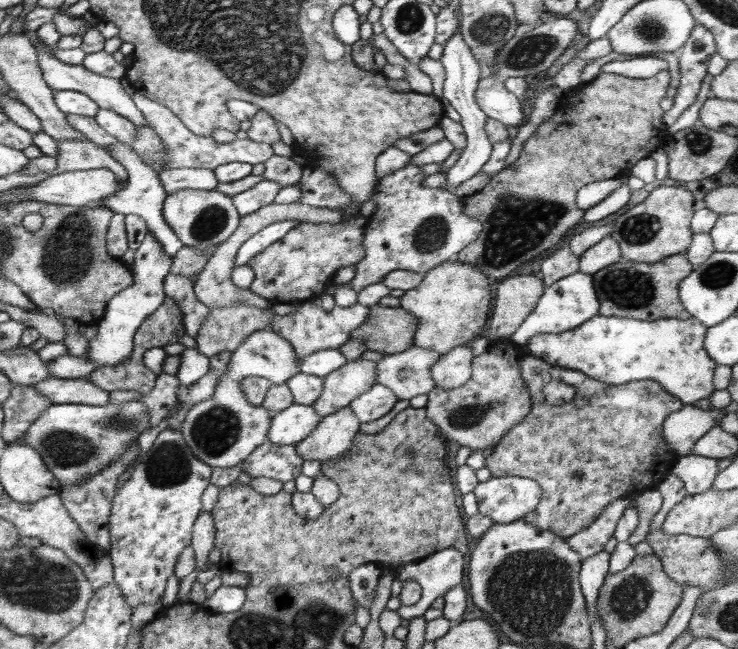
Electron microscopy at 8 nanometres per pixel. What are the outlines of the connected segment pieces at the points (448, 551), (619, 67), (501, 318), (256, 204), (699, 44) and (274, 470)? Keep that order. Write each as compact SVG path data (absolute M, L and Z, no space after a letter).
M450 547L436 551L434 554L430 554L430 556L426 556L418 561L398 566L395 570L392 570L398 580L402 582L416 580L420 584L420 587L422 587L420 600L416 604L412 604L412 606L404 606L402 604L396 610L401 618L410 620L416 616L422 617L438 597L443 597L446 592L452 589L452 586L460 584L463 581L462 578L464 578L466 559L467 557L460 553L460 551L457 551L454 547Z
M655 54L646 55L642 57L634 56L630 60L617 60L604 64L602 72L610 74L622 74L628 78L652 78L661 70L667 70L668 62L662 60Z
M533 274L504 277L496 288L492 316L484 331L486 338L510 338L537 306L544 287L544 281Z
M263 179L253 188L236 194L231 200L235 210L238 211L241 217L256 212L262 206L272 204L280 189L281 187L276 182Z
M696 21L686 44L679 49L680 85L672 108L663 114L664 124L668 127L696 101L702 81L711 69L714 54L716 42L712 32Z
M269 441L260 445L242 460L242 472L252 477L268 477L286 482L294 480L302 472L303 458L294 445L276 445Z

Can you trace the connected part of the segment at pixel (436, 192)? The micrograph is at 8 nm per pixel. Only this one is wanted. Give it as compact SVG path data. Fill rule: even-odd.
M410 164L377 182L375 194L370 199L375 197L378 204L364 228L364 258L355 264L355 276L350 281L356 294L362 287L382 282L384 275L394 269L426 273L432 267L454 260L463 248L479 238L483 227L472 217L464 214L460 198L452 191L442 188L425 188L424 180L425 175L421 168Z

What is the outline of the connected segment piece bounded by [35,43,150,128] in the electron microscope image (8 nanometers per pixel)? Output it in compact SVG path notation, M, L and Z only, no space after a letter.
M42 43L36 46L35 49L36 54L38 54L40 68L43 72L44 82L46 82L53 91L64 90L84 93L85 95L88 95L90 99L94 100L99 108L114 111L116 114L131 120L136 126L150 127L150 124L146 121L146 118L144 118L144 114L142 114L135 105L132 97L124 90L119 79L100 76L99 74L84 68L82 65L72 66L66 64L65 62L62 62L62 59L56 58L56 55L50 51L50 48Z

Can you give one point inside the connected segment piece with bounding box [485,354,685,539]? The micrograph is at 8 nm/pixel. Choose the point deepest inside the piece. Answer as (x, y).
(611, 445)

